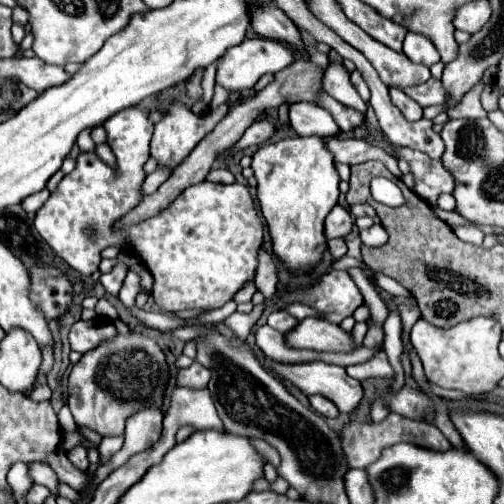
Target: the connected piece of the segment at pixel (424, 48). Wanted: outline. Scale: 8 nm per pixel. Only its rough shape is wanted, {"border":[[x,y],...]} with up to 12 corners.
{"border":[[407,32],[403,52],[409,60],[433,66],[441,60],[425,36]]}

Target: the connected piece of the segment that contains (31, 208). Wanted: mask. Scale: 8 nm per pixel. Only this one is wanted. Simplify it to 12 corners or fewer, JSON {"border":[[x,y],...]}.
{"border":[[49,190],[27,196],[21,202],[25,212],[37,212],[49,198]]}

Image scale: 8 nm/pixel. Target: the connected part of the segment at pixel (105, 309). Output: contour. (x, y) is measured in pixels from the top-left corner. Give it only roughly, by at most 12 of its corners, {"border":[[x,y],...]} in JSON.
{"border":[[99,298],[95,312],[99,318],[117,320],[117,310],[109,300]]}

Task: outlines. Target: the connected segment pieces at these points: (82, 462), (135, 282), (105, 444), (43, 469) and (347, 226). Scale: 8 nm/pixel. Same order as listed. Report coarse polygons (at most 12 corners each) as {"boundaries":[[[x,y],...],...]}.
{"boundaries":[[[77,446],[67,452],[75,468],[87,470],[87,448]],[[129,270],[119,292],[123,306],[135,304],[139,276]],[[123,436],[103,438],[101,456],[109,458],[123,446]],[[30,463],[33,483],[58,497],[59,480],[47,464]],[[339,204],[325,218],[327,238],[343,238],[353,226]]]}

